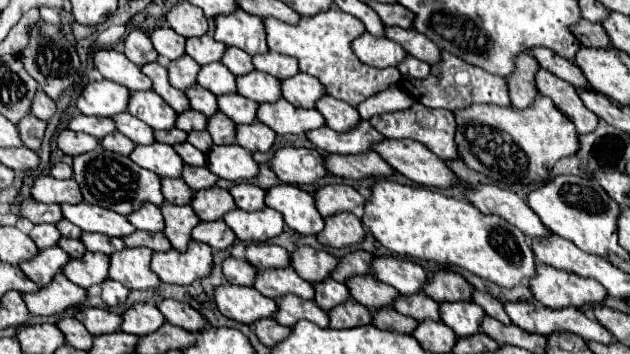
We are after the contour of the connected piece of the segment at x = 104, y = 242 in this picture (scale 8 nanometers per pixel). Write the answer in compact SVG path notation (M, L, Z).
M83 232L81 238L83 246L89 250L89 252L103 252L107 256L111 256L113 252L119 252L125 248L123 240L121 238L111 238L111 236L105 236L105 234L93 234L93 232Z

